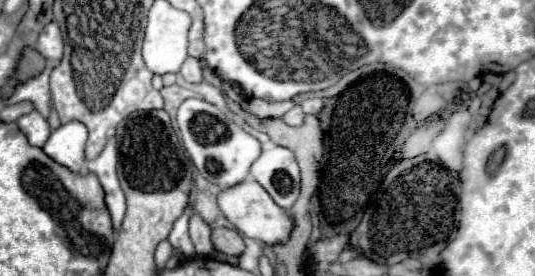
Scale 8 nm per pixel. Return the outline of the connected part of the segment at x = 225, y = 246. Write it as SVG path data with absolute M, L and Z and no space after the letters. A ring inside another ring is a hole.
M215 227L211 233L213 245L217 251L225 253L225 255L235 255L239 257L245 251L243 245L243 237L235 231L235 229L225 229L225 227Z

